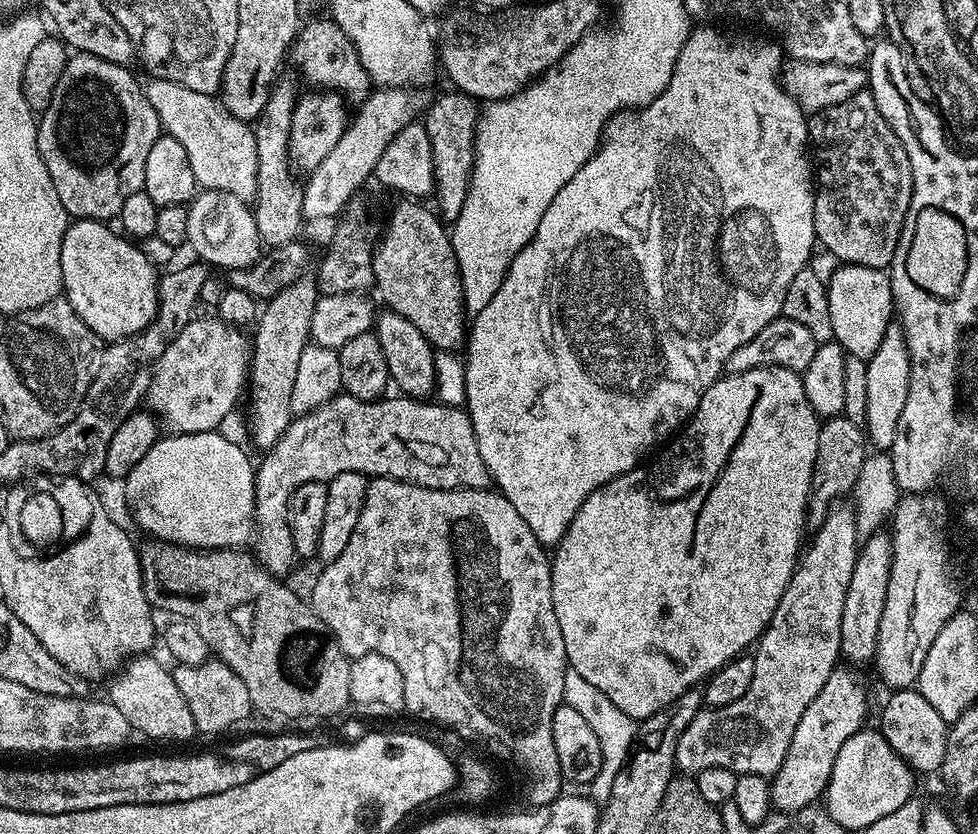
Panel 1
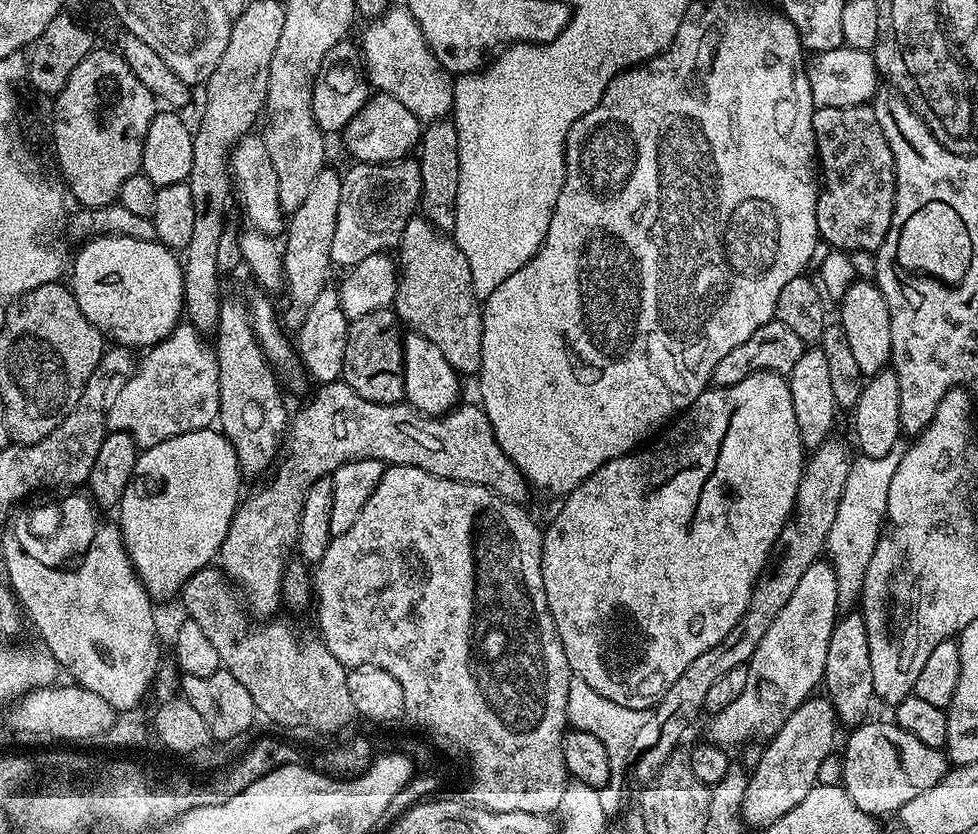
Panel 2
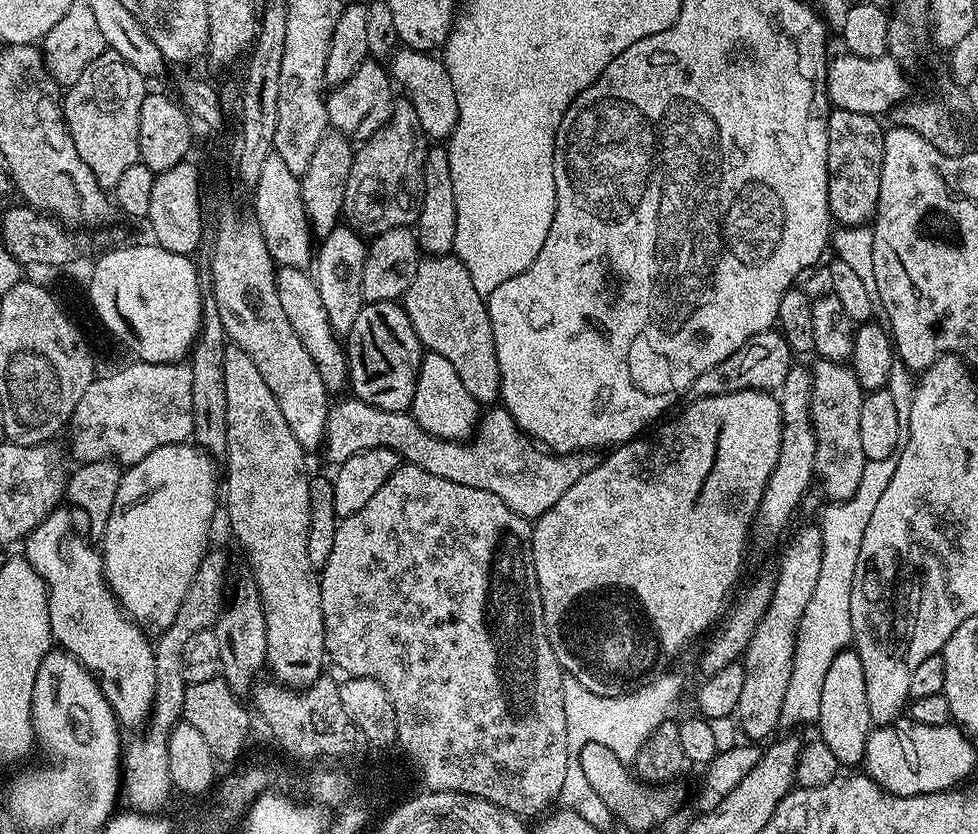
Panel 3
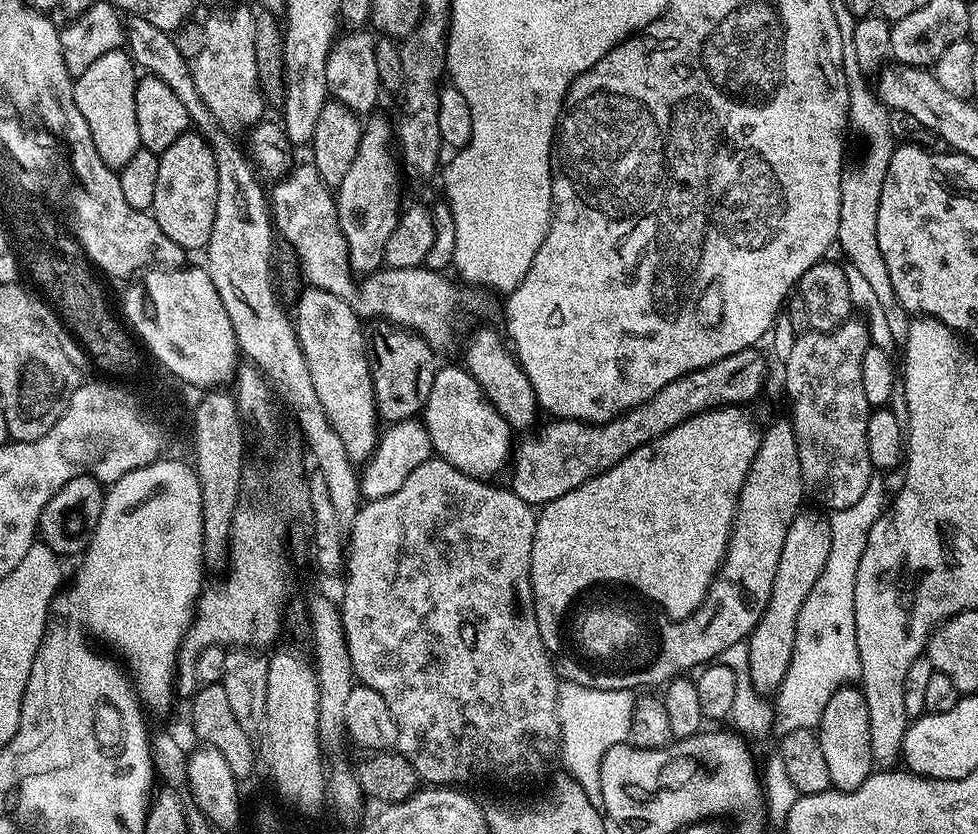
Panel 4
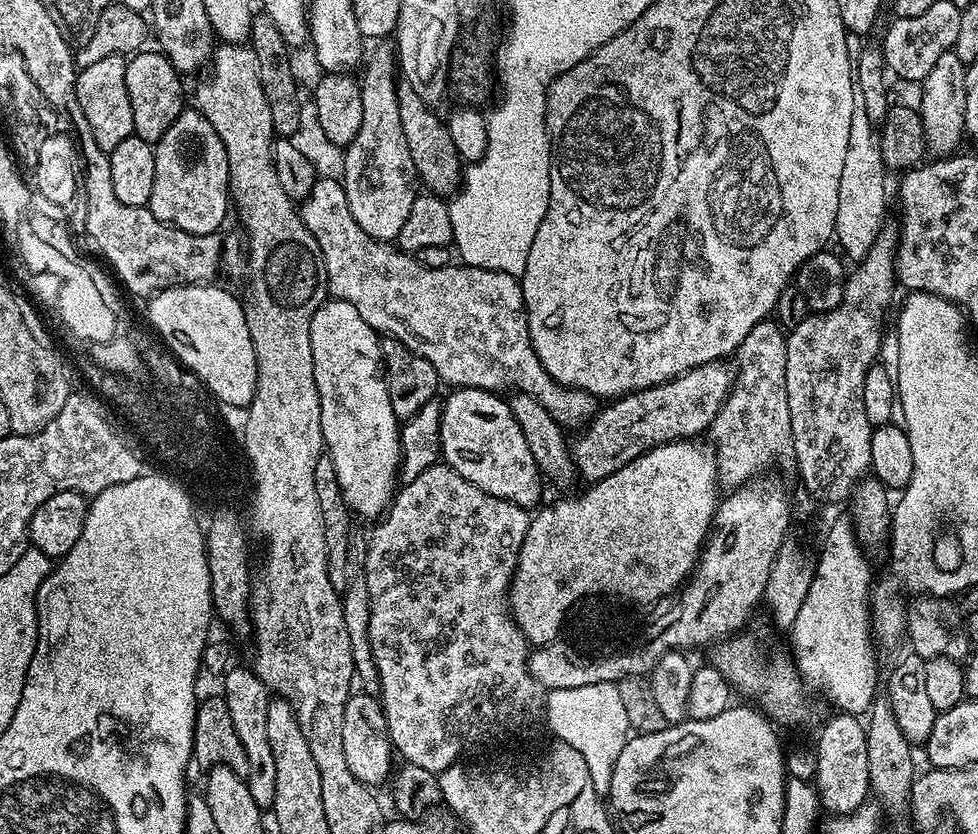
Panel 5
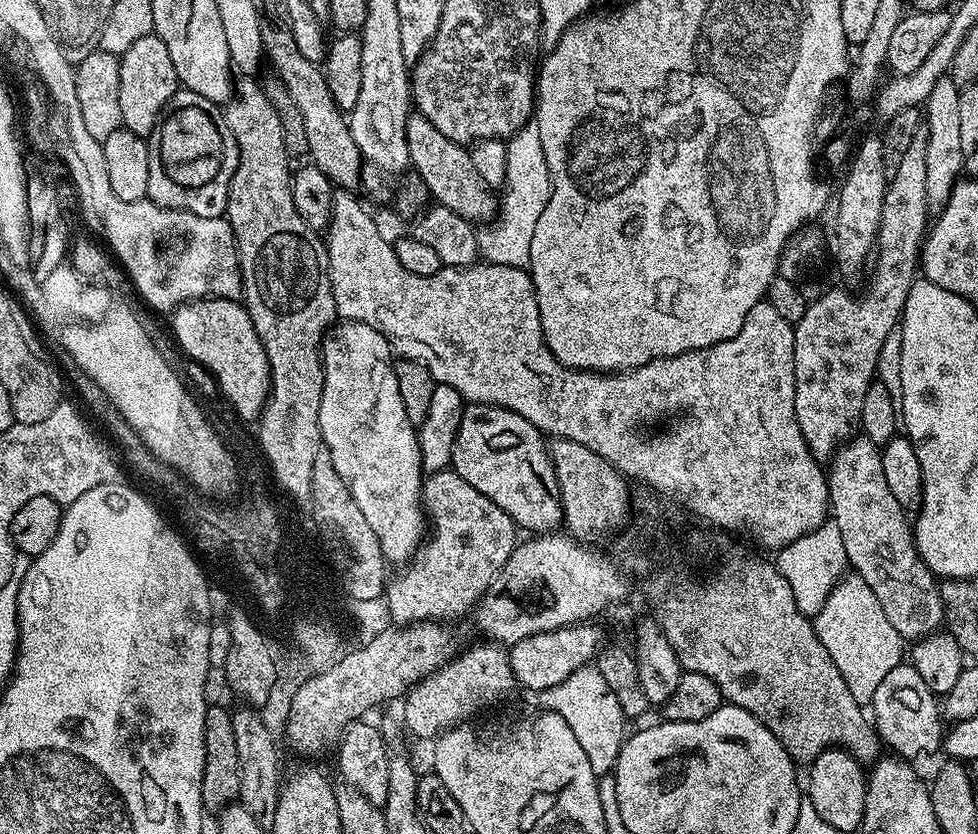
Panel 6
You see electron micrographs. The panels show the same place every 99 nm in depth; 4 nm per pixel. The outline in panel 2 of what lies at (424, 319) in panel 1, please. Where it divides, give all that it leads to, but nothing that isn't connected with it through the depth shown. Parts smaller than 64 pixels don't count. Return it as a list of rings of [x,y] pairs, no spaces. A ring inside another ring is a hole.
[[[423,215],[406,222],[398,245],[399,276],[394,311],[411,331],[422,334],[450,362],[457,374],[480,371],[482,304],[470,278],[470,262],[451,235],[438,231]]]

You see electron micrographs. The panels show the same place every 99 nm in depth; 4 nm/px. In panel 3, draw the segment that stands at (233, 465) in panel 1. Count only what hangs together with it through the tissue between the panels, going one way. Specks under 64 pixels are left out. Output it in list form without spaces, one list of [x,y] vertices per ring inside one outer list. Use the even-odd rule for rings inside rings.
[[[185,442],[182,444],[171,444],[162,446],[154,450],[142,462],[131,465],[121,475],[120,485],[118,486],[118,498],[114,498],[114,510],[110,510],[110,518],[106,522],[106,530],[102,537],[102,559],[104,561],[104,579],[108,582],[108,589],[114,593],[120,607],[145,630],[163,630],[174,622],[174,616],[178,614],[178,606],[182,606],[182,598],[186,598],[186,590],[190,590],[190,582],[202,562],[205,552],[209,551],[208,531],[212,528],[212,519],[216,516],[216,468],[213,457],[201,448],[196,447],[195,443]]]

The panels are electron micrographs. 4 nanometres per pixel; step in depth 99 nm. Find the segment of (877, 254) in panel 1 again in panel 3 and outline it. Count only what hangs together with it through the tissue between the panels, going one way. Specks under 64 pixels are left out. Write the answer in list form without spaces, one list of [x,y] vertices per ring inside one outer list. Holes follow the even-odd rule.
[[[833,107],[828,113],[828,201],[837,225],[858,228],[876,215],[886,131],[880,123],[875,116],[845,108]]]

